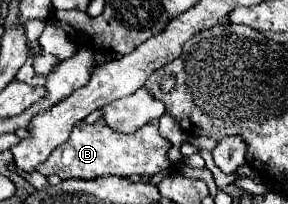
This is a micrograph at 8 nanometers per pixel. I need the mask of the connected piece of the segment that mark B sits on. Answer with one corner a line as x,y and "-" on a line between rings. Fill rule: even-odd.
80,121
72,127
70,139
64,145
58,145
48,161
40,163
36,167
38,173
44,177
48,175
58,175
60,179
96,179
102,175
120,175
120,177
130,177
130,175
140,175
140,177
150,177
156,173
172,171
176,165
168,161
168,151
172,143
164,139
158,133
158,121
150,121
136,133
118,133
110,129
104,121
96,121
92,125

